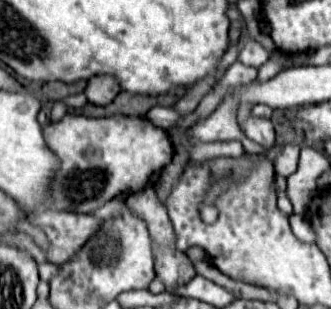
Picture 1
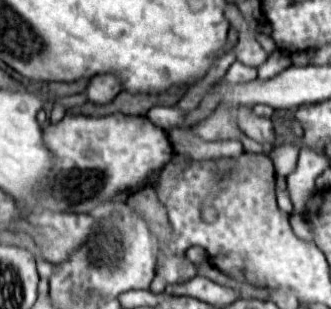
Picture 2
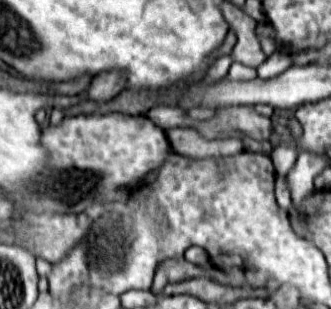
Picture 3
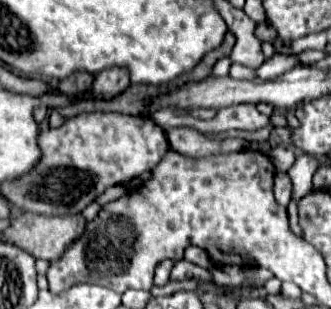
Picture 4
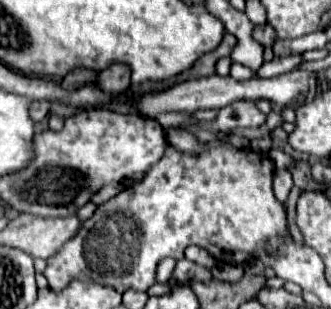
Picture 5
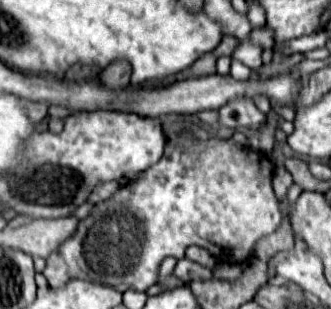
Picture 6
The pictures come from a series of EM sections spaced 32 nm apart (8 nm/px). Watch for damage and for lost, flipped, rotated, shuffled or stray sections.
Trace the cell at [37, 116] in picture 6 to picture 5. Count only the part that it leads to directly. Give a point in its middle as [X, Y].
[38, 110]

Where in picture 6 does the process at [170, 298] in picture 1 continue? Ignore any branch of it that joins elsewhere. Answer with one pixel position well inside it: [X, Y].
[134, 301]

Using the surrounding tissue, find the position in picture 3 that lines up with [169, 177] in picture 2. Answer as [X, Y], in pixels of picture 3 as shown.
[169, 177]

